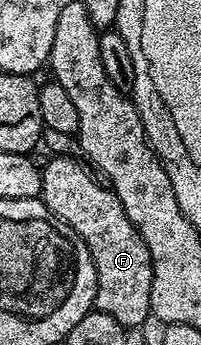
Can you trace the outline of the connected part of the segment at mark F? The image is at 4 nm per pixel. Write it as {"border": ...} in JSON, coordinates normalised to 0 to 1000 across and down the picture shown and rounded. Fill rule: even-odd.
{"border":[[[259,452],[239,472],[209,481],[209,557],[199,574],[269,614],[269,626],[303,632],[448,719],[448,742],[468,754],[468,777],[488,788],[488,835],[478,838],[473,896],[527,904],[527,916],[567,916],[587,939],[627,951],[711,948],[716,930],[741,930],[756,896],[746,893],[746,823],[756,820],[756,745],[677,667],[672,649],[627,626],[587,568],[512,525],[473,528],[438,507],[443,484],[378,458],[308,458]]]}

